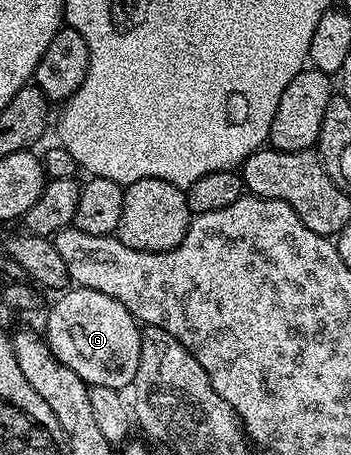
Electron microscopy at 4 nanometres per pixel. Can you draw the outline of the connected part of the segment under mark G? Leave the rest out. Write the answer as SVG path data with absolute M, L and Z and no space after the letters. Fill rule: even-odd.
M75 286L73 290L59 294L55 298L59 299L51 305L50 312L46 315L44 338L50 344L51 353L61 363L68 365L68 369L72 369L72 373L76 373L90 387L107 386L108 389L114 390L129 388L136 377L136 369L140 369L142 327L134 314L124 309L120 301L108 297L108 293L79 286Z

